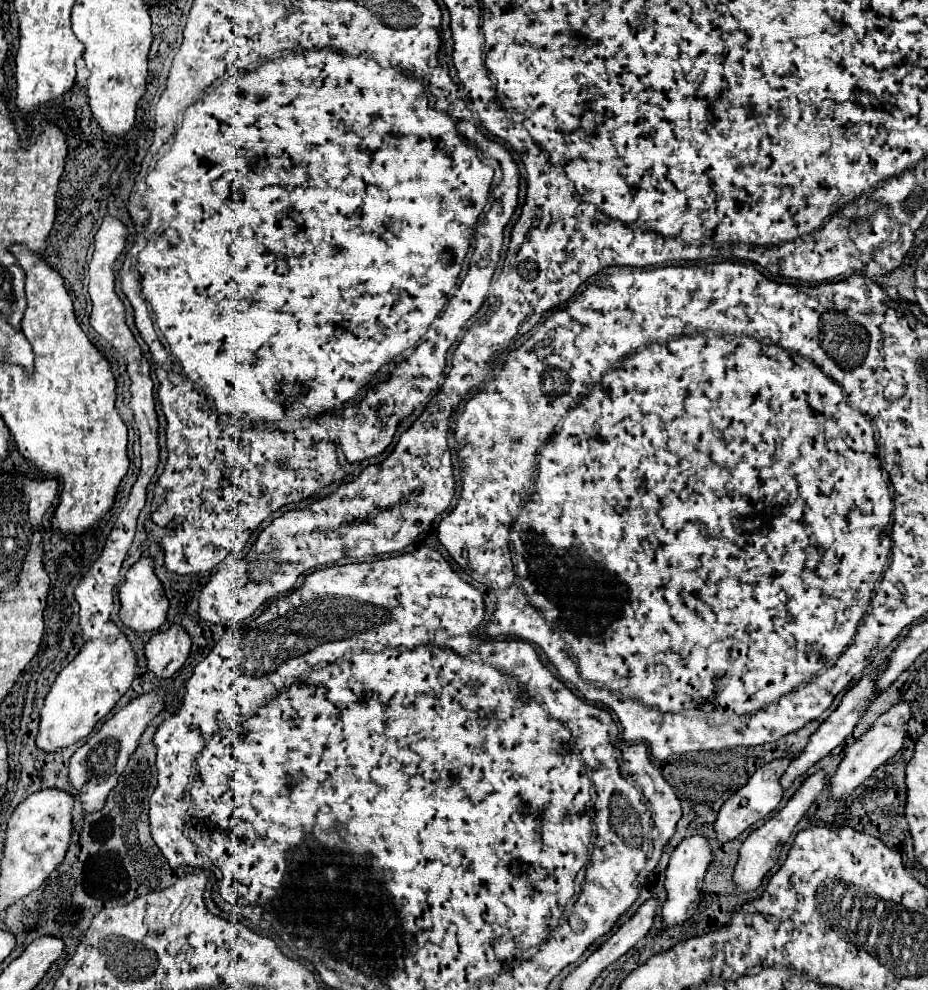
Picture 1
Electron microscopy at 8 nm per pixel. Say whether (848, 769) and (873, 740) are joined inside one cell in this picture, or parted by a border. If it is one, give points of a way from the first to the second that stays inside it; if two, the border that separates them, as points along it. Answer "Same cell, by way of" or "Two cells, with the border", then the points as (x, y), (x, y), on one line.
Same cell, by way of (854, 760)

